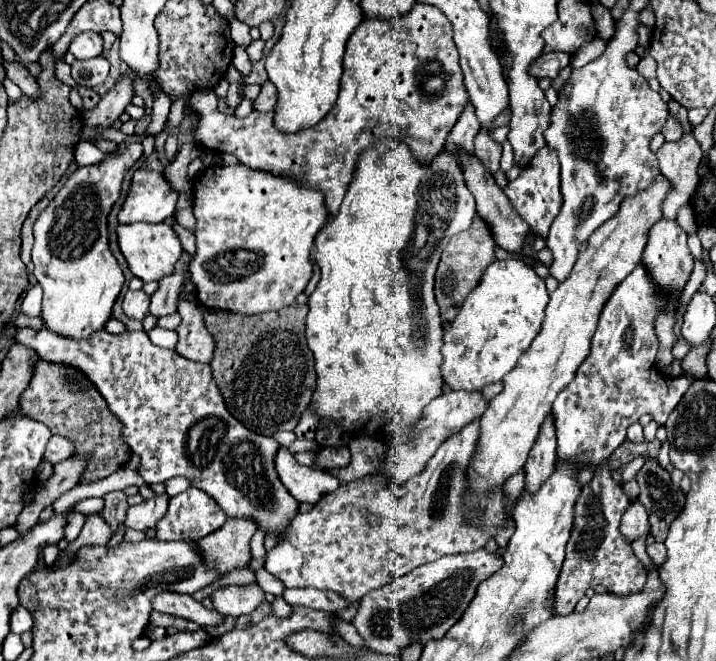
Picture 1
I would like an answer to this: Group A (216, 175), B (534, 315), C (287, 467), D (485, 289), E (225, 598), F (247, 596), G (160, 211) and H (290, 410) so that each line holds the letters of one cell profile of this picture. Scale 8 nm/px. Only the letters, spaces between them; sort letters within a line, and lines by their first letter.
A
B D
C
E F
G
H

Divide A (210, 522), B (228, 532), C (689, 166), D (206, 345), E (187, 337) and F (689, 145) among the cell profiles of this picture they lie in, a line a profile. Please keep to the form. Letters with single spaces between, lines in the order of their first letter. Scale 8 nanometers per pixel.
A
B
C F
D E

